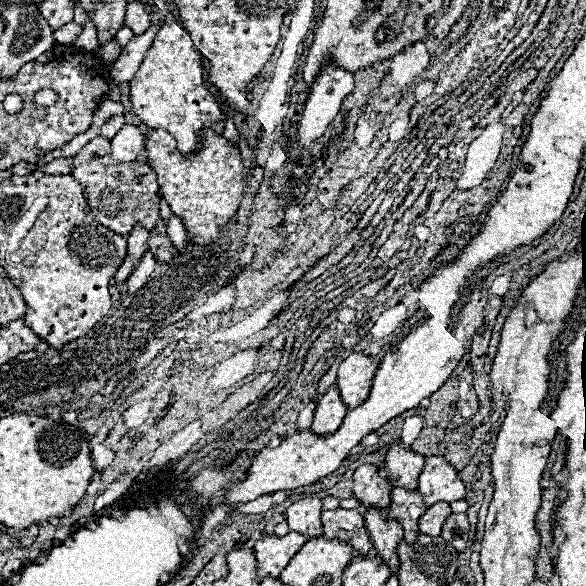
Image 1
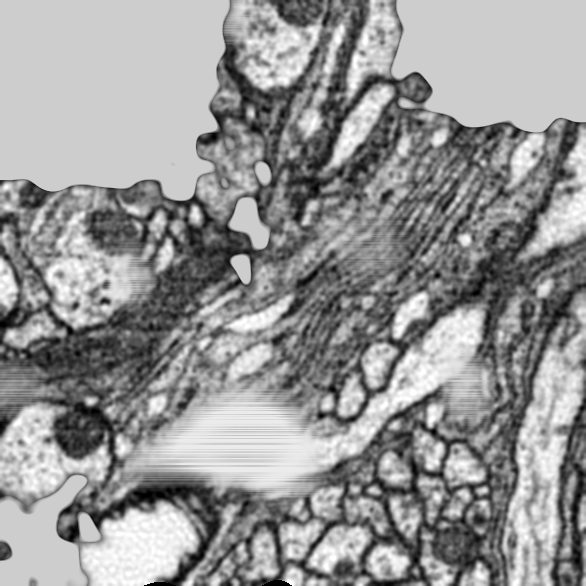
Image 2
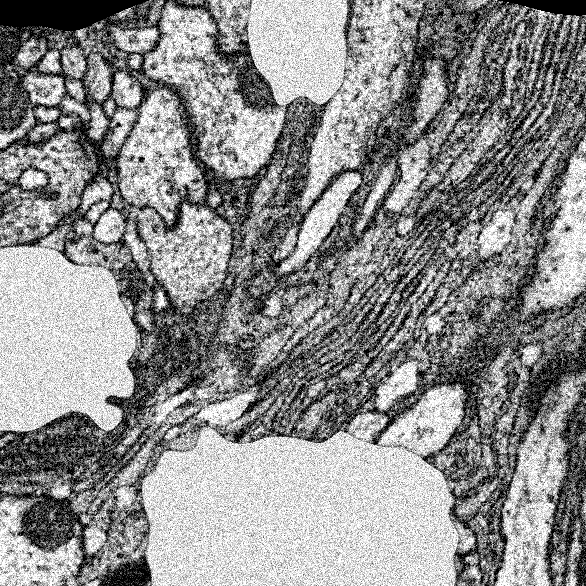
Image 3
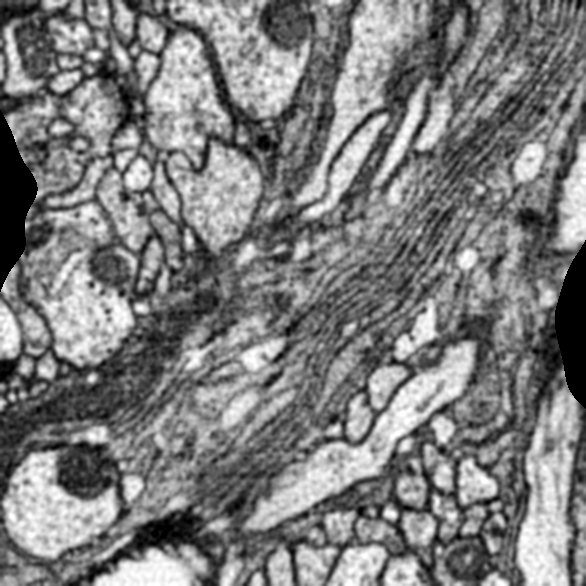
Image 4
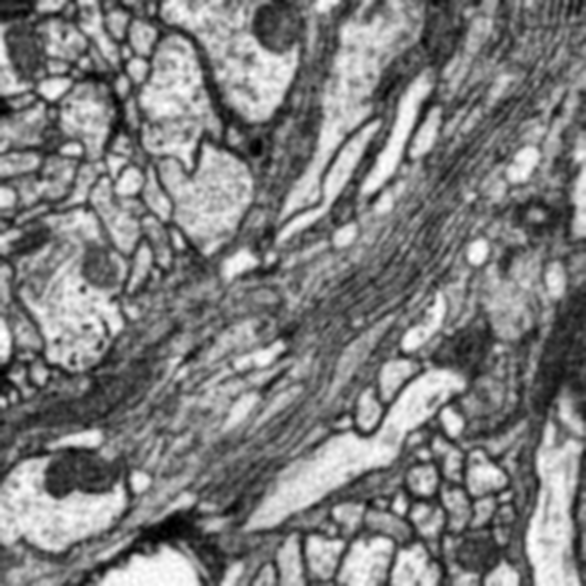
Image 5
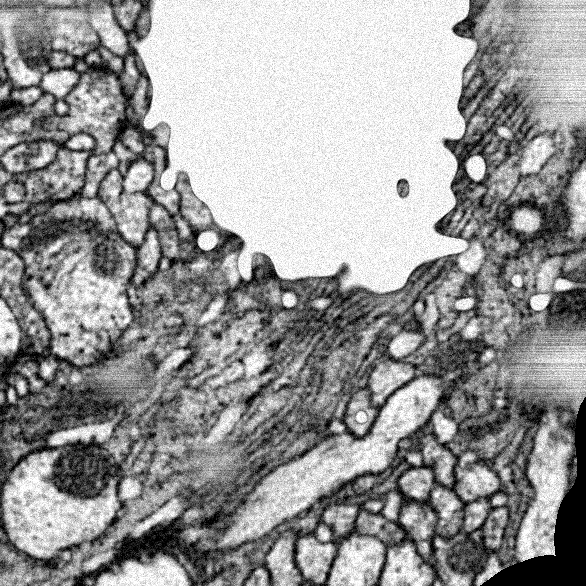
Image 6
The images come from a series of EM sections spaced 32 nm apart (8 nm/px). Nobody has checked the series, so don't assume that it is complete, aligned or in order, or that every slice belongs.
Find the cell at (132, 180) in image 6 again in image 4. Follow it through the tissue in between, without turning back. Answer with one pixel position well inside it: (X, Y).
(139, 178)

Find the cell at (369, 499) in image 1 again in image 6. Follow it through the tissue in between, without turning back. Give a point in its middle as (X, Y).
(415, 485)

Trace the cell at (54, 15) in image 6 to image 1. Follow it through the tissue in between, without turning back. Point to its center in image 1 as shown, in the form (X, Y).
(56, 11)

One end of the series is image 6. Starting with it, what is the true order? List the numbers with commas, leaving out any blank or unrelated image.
6, 5, 4, 3, 2, 1

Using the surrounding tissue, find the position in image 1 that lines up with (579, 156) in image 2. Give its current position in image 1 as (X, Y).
(538, 149)

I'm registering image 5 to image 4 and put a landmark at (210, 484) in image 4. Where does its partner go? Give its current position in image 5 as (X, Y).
(219, 478)

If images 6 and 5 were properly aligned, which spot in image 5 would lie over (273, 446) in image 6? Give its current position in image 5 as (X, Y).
(282, 440)

